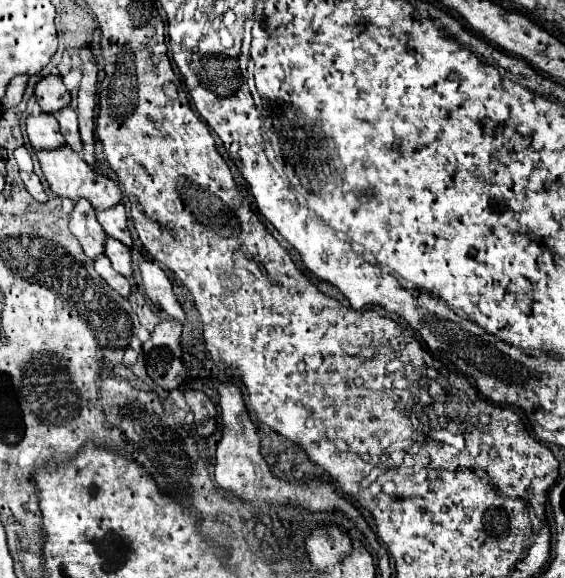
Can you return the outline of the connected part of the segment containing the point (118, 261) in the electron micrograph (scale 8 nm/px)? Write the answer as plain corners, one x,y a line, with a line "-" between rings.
107,238
105,256
111,260
113,268
119,274
123,274
125,278
131,278
131,250
125,244
121,244
115,238

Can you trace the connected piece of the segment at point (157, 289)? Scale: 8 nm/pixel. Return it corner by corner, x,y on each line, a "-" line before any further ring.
139,262
139,272
141,272
141,286
145,296
171,318
185,322
185,314
173,296
171,282
163,272
163,268
153,262

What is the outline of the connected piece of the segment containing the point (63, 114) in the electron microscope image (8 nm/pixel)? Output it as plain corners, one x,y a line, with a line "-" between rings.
69,106
69,108
61,108
59,112
53,114
61,126
61,134
65,138
65,142
75,150
75,152
81,152
81,136
79,136
79,130
77,130
77,114
75,110

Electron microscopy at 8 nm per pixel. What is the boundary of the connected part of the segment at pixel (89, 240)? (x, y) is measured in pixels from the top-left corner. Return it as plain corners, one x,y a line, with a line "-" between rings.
77,200
73,212
71,212
71,220
69,220
69,228
71,234
75,234
75,238
79,240
83,252
91,258
103,254
103,242
107,238
107,234
103,232
101,224
95,218
95,210
91,208
91,204
87,204
87,200

